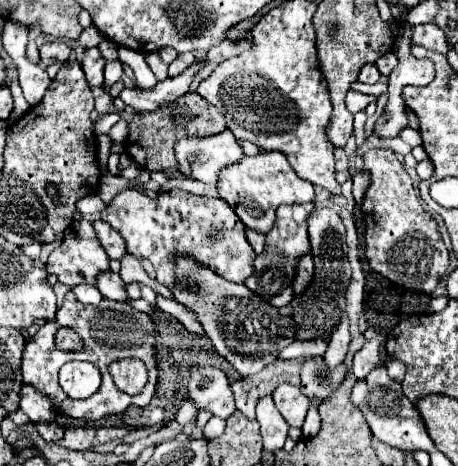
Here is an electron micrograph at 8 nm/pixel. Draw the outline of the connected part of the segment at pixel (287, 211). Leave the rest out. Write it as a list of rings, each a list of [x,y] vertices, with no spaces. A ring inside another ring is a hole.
[[[293,203],[293,205],[281,205],[277,209],[277,221],[273,229],[267,233],[265,249],[255,259],[255,273],[245,281],[245,285],[253,293],[257,293],[275,307],[285,307],[293,301],[293,275],[297,275],[297,259],[301,259],[301,255],[311,253],[307,219],[313,207],[315,207],[313,203],[301,203],[301,205]]]

